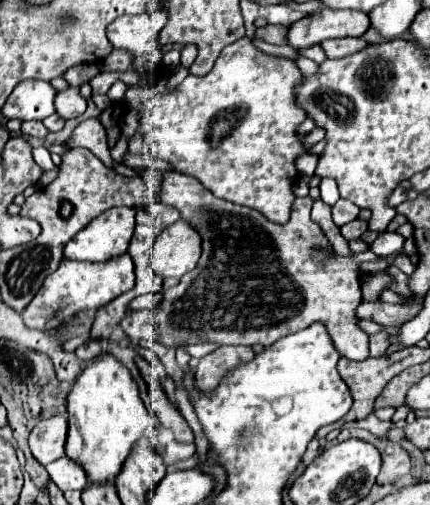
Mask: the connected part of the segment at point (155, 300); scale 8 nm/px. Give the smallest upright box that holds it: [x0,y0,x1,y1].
[129,292,162,310]

